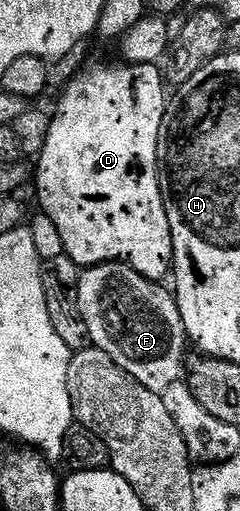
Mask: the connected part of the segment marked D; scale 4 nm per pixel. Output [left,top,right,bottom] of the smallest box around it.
[37,62,175,282]

